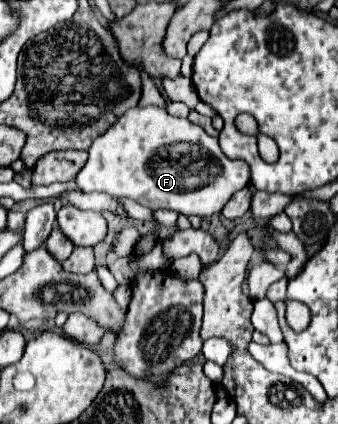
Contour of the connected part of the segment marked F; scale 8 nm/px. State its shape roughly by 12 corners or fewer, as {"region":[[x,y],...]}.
{"region":[[157,106],[93,140],[75,180],[205,218],[249,184],[243,160]]}

